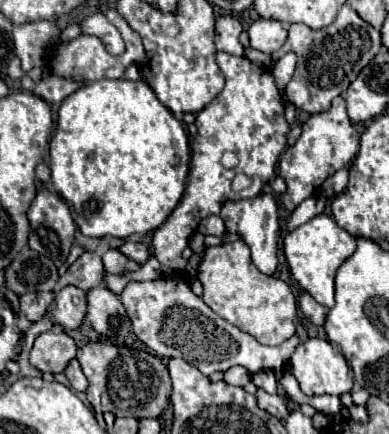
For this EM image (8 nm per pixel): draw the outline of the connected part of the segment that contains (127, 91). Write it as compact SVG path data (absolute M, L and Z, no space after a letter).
M101 79L93 81L89 85L79 87L73 95L69 95L59 109L59 119L57 119L57 129L55 129L49 142L49 169L51 169L51 187L57 191L65 203L71 207L73 219L79 227L79 231L87 237L119 237L125 239L129 235L145 235L165 223L165 219L171 215L171 211L177 207L181 201L181 195L185 191L187 183L187 173L189 173L189 163L191 158L191 149L189 140L184 129L183 123L173 117L173 113L161 105L151 91L151 87L145 81L127 81L127 79Z

